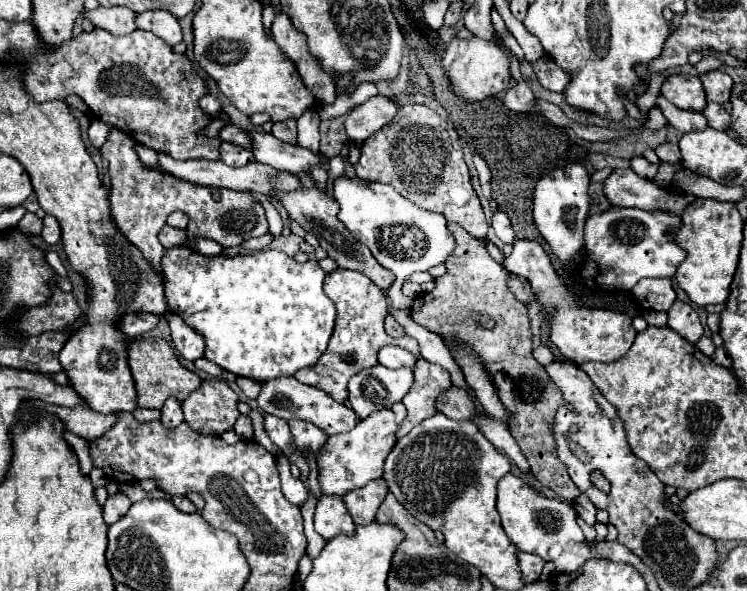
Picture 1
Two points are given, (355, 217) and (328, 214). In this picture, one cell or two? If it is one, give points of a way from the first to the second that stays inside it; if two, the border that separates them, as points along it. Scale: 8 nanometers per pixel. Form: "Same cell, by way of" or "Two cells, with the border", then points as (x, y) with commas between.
Two cells, with the border (335, 199), (340, 207), (338, 218), (354, 235), (356, 240), (359, 240), (370, 249), (374, 258), (382, 265)

